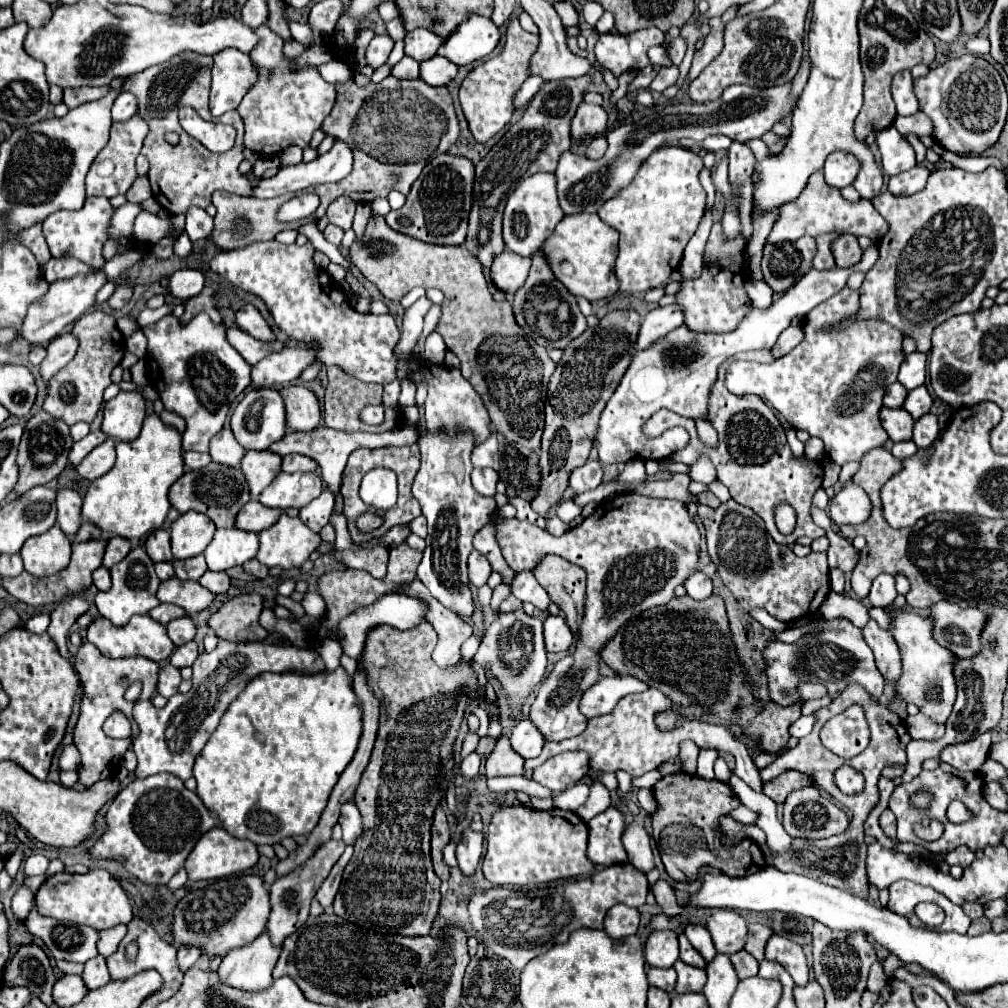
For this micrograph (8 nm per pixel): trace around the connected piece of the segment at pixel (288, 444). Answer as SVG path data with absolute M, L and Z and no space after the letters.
M409 424L399 426L393 432L383 432L383 434L367 434L367 432L339 432L339 430L331 430L331 428L315 428L311 432L287 432L279 442L275 442L275 446L271 446L271 452L279 454L279 456L287 456L289 452L297 452L303 456L313 458L319 466L321 466L321 478L327 486L327 490L337 496L339 488L341 488L341 474L343 468L347 464L349 454L359 448L359 446L405 446L405 444L415 444L417 442L417 430Z

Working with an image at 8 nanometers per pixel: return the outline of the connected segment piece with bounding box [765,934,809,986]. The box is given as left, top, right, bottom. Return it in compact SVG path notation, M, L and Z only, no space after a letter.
M773 934L765 946L765 960L781 964L793 978L797 986L805 986L809 982L809 968L805 952L799 944Z

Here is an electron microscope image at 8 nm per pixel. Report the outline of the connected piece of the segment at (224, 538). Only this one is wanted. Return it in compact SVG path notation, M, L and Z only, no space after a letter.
M239 528L217 530L211 544L205 550L209 570L229 570L241 566L257 556L259 538L255 532L245 532Z

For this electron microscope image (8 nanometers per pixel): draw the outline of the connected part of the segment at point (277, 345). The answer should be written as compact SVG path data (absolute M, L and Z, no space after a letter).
M229 328L227 330L227 340L251 366L255 366L261 358L265 358L273 352L278 352L285 346L285 343L278 340L259 342L253 336L249 336L247 332L243 332L241 328Z

